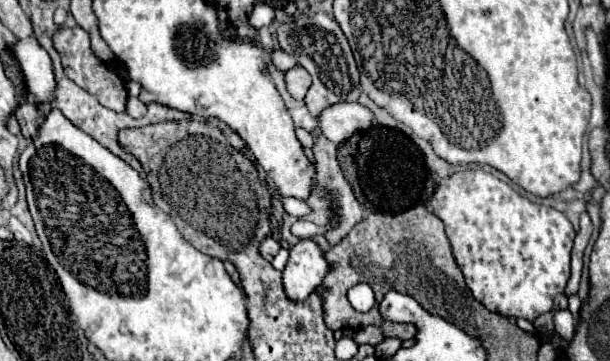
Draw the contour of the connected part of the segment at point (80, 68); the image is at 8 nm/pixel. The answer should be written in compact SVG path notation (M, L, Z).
M60 27L54 35L54 47L56 51L60 53L62 57L62 67L64 67L64 73L68 77L74 77L74 83L80 85L82 89L86 89L88 93L92 93L104 107L112 109L112 111L126 111L126 97L128 97L128 91L122 83L122 79L110 71L90 49L90 37L88 33L82 29L82 27L74 27L74 29L68 29L68 27Z

